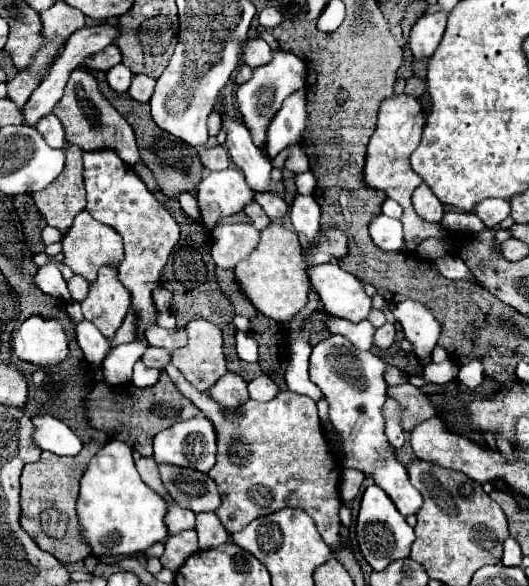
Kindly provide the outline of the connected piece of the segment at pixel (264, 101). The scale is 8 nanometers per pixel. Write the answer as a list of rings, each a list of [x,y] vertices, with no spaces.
[[[274,48],[274,60],[270,64],[254,68],[254,76],[246,84],[242,84],[236,92],[238,108],[242,112],[246,128],[252,134],[254,144],[258,144],[260,148],[264,146],[266,124],[270,122],[270,116],[274,116],[274,112],[278,112],[282,100],[290,92],[302,88],[304,84],[306,84],[306,64],[304,64],[304,60],[300,60],[298,56],[294,56],[292,52],[286,52],[282,48]]]

